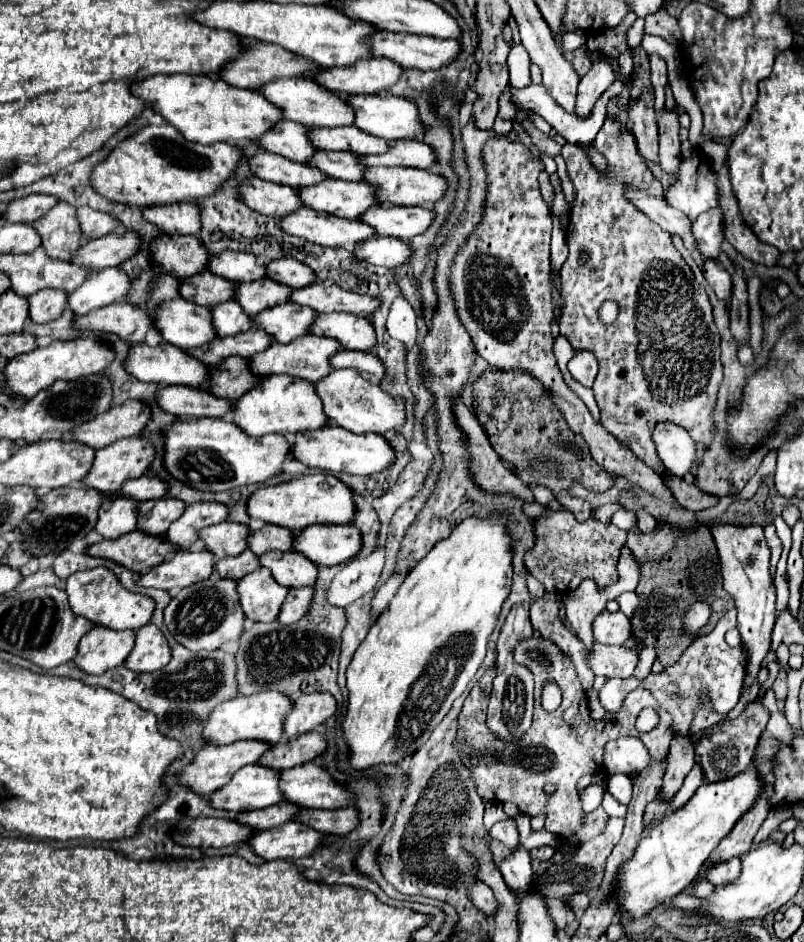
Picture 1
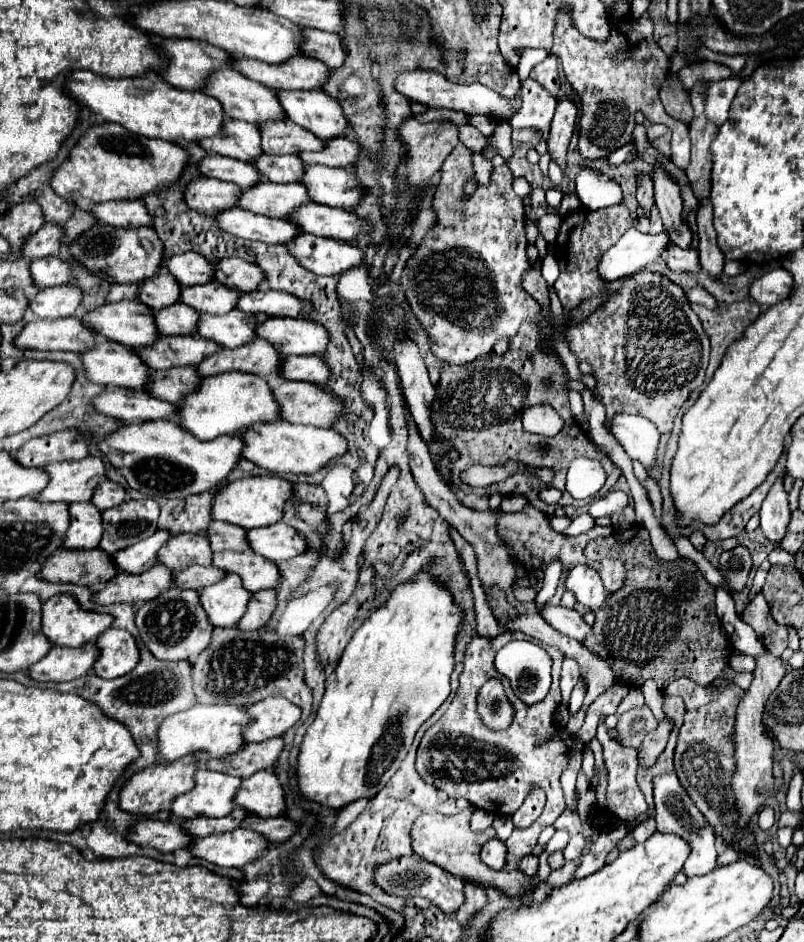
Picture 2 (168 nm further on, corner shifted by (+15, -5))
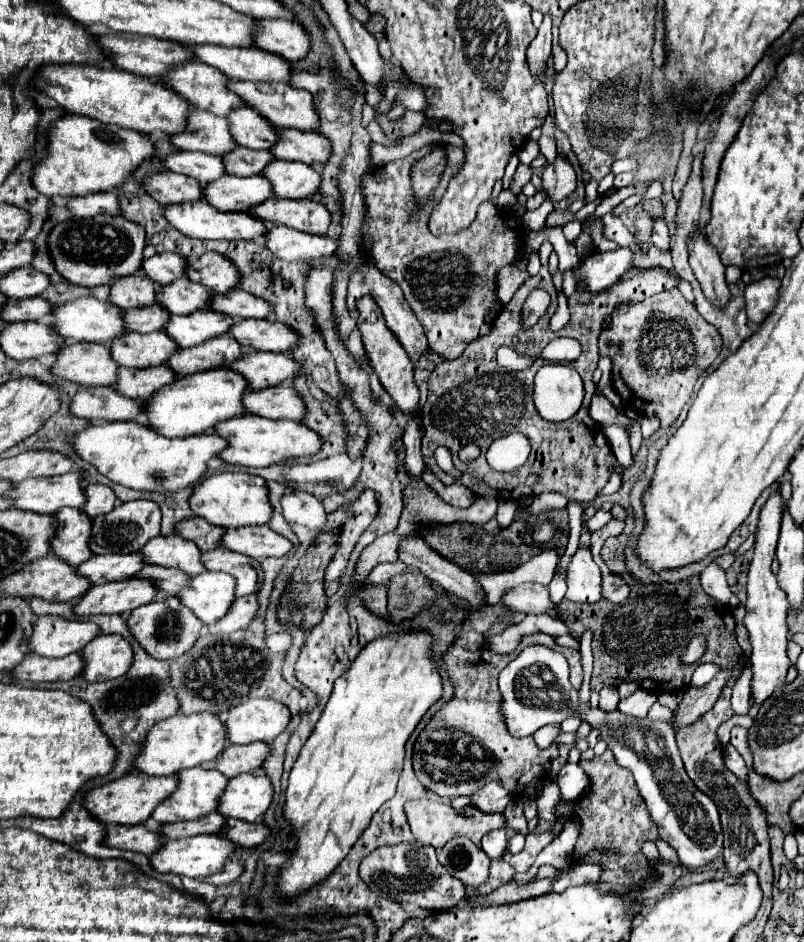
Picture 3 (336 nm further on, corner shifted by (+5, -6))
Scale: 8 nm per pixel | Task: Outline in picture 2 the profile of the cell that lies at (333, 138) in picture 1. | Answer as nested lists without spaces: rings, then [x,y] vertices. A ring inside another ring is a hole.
[[[293,121],[257,123],[261,127],[261,149],[267,155],[287,155],[299,151],[321,151],[323,141],[313,133],[297,127]],[[281,149],[281,151],[277,151]]]

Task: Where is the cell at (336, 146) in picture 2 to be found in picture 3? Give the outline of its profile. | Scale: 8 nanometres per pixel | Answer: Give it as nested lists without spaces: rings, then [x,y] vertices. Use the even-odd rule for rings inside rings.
[[[295,128],[281,130],[283,140],[271,148],[281,160],[299,160],[305,164],[325,164],[331,156],[331,142],[319,132],[299,132]]]

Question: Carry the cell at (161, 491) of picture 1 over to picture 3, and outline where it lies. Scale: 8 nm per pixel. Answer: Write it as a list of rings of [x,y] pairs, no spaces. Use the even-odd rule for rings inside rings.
[[[89,484],[85,488],[87,494],[87,504],[83,504],[81,510],[85,510],[91,518],[103,516],[113,510],[115,506],[115,492],[111,492],[109,486],[103,484]]]

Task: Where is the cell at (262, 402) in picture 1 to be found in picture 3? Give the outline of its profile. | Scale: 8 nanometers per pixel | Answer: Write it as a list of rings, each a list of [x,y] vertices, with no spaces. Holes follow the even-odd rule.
[[[227,368],[183,376],[175,380],[173,384],[169,384],[167,388],[159,390],[159,394],[155,394],[149,402],[145,402],[143,420],[147,416],[147,424],[151,424],[151,428],[171,438],[209,434],[209,432],[215,432],[215,426],[219,422],[247,414],[243,396],[249,392],[253,392],[249,388],[249,382],[239,372],[227,370]]]

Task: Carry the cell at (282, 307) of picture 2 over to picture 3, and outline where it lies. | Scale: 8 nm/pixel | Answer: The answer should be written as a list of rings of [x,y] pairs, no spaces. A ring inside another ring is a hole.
[[[235,290],[235,292],[225,292],[223,296],[215,294],[215,300],[211,302],[211,310],[217,310],[217,312],[223,312],[223,314],[229,314],[233,316],[235,320],[241,320],[241,318],[269,318],[273,314],[273,306],[259,298],[259,296],[253,296],[245,290]]]

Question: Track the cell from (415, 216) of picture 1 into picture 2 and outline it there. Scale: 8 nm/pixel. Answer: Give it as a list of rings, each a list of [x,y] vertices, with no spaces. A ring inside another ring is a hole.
[[[307,203],[293,211],[291,223],[297,223],[301,231],[317,237],[331,237],[337,241],[353,241],[359,233],[369,231],[369,223],[345,209],[333,209],[319,203]]]

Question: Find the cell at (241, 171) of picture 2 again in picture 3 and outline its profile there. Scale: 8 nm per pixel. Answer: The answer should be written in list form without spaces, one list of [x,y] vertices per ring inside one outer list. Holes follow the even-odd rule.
[[[177,152],[165,160],[165,166],[171,172],[181,172],[185,176],[193,176],[199,182],[215,182],[225,176],[223,156],[211,156],[203,152]]]

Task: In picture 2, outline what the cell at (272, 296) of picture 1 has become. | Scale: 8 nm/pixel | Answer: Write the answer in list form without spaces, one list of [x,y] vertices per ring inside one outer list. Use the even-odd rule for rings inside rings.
[[[209,281],[205,285],[193,285],[181,289],[181,303],[193,307],[197,313],[211,313],[211,315],[225,315],[235,309],[239,299],[239,291],[233,291],[221,283]]]

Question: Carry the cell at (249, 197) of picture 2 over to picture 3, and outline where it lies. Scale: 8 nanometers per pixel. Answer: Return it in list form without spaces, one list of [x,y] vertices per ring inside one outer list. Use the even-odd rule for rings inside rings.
[[[223,176],[215,184],[207,184],[207,202],[221,212],[249,212],[253,206],[259,206],[275,198],[273,186],[265,176]]]

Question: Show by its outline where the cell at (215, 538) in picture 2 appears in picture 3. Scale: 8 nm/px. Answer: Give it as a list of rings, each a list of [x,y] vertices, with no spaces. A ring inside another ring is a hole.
[[[191,518],[191,520],[185,520],[183,524],[179,524],[177,534],[181,534],[183,538],[199,544],[201,552],[209,552],[209,550],[223,548],[221,540],[223,540],[225,528],[213,526],[203,518]]]

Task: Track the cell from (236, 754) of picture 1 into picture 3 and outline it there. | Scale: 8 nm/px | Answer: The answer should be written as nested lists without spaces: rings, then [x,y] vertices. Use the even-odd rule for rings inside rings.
[[[143,772],[127,774],[121,780],[115,780],[91,790],[87,794],[85,806],[95,818],[99,818],[105,824],[117,822],[117,824],[133,826],[133,824],[145,822],[151,816],[151,812],[177,790],[177,786],[179,786],[177,776],[147,776]]]

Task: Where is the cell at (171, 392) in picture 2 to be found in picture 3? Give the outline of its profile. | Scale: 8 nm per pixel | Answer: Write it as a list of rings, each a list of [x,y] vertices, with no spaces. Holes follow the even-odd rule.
[[[169,366],[145,368],[145,370],[121,368],[119,370],[119,384],[115,384],[115,388],[129,398],[145,402],[145,400],[151,400],[151,396],[155,392],[159,392],[161,388],[165,388],[173,380],[177,380],[177,374],[171,372]]]

